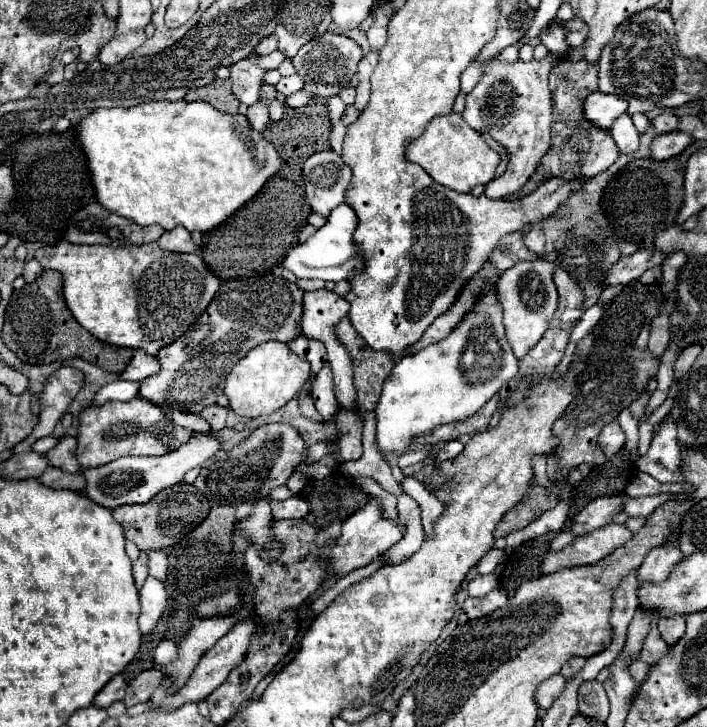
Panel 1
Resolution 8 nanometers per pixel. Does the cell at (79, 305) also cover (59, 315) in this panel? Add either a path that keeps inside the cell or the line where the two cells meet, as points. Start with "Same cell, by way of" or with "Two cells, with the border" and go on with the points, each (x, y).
Two cells, with the border (44, 269), (57, 269), (62, 274), (65, 304), (75, 317), (75, 320), (87, 332), (90, 332), (101, 342), (135, 349)

